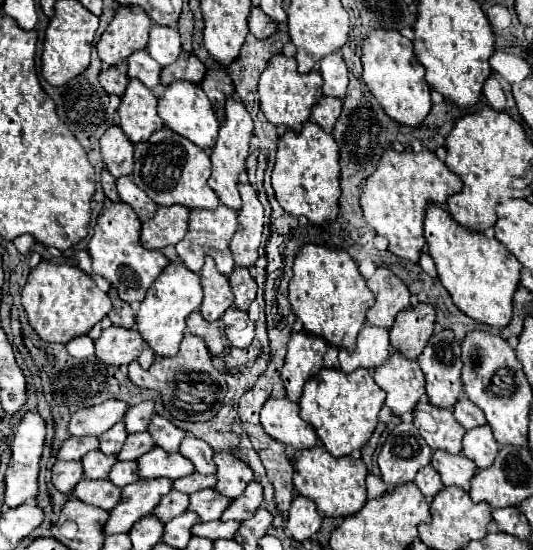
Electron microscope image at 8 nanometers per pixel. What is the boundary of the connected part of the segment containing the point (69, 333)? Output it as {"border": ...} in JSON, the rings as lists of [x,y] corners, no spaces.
{"border":[[[43,261],[31,271],[21,293],[21,303],[33,331],[47,343],[69,343],[73,337],[87,335],[111,311],[111,299],[103,293],[91,275],[65,263]]]}

